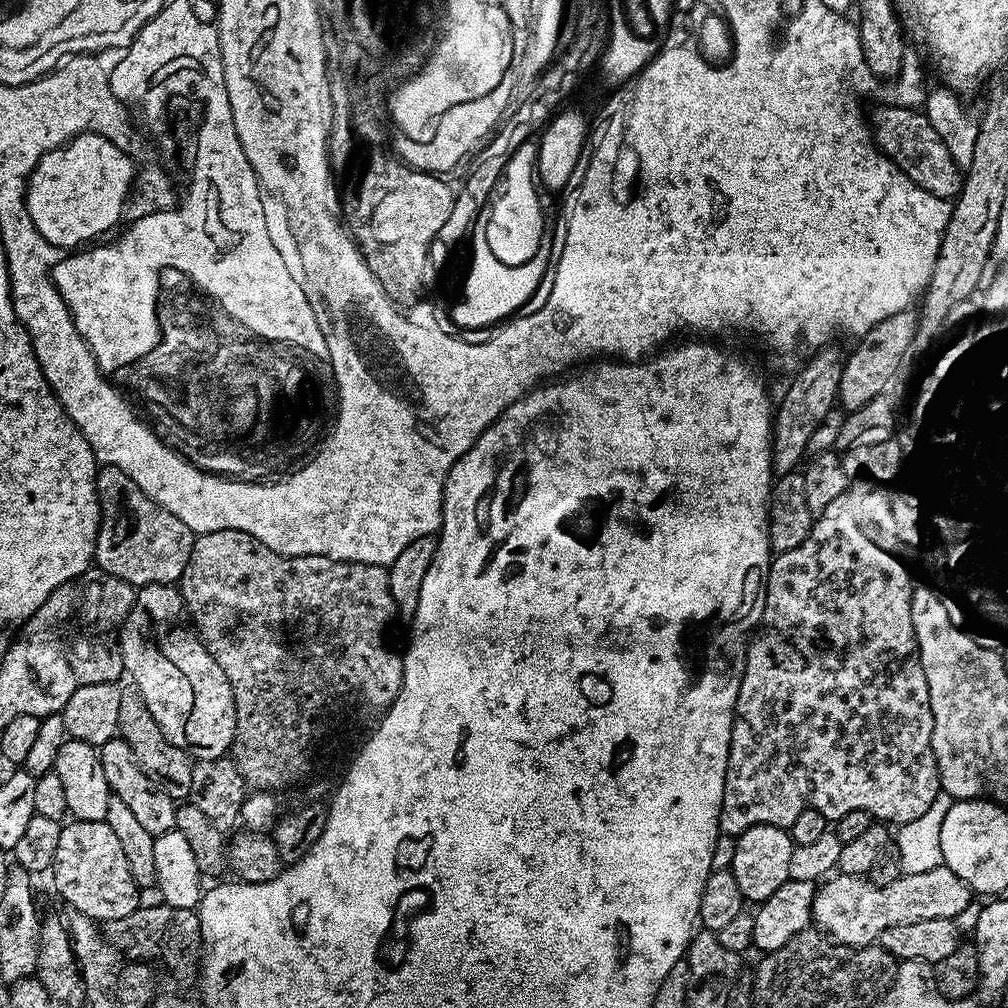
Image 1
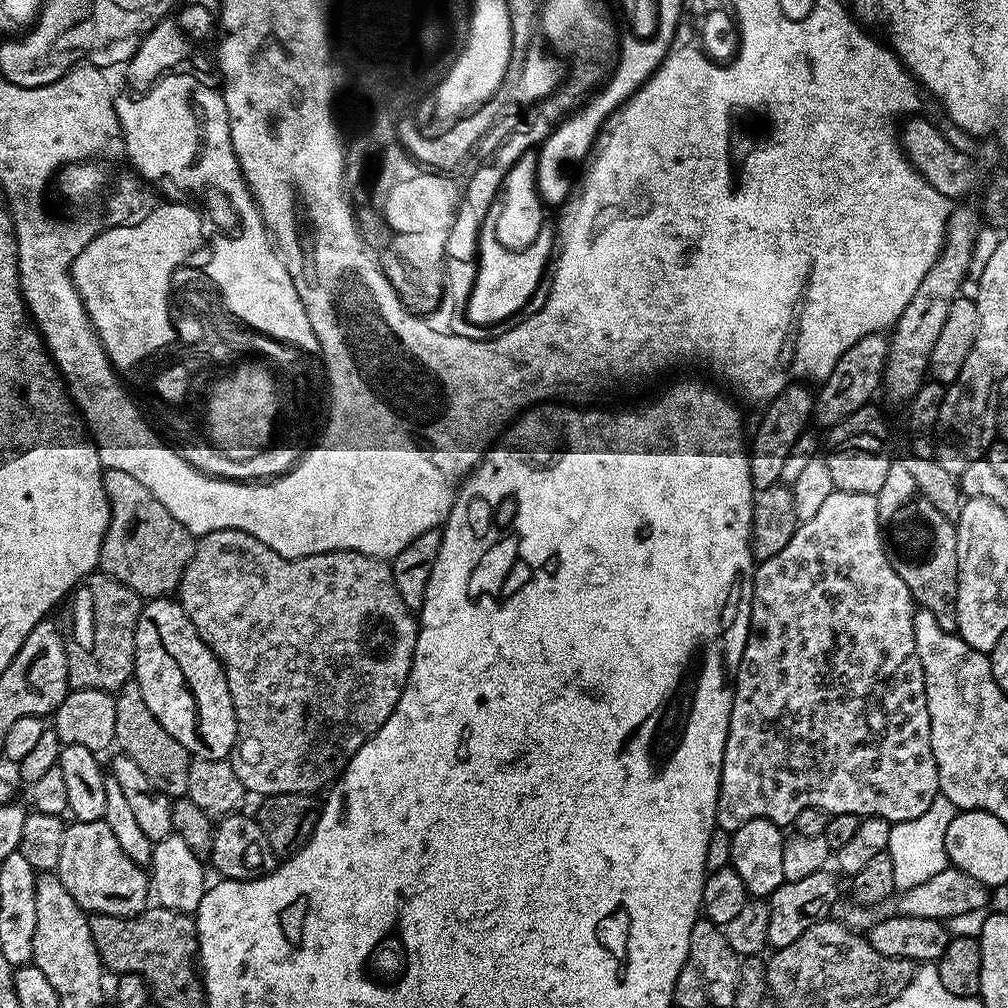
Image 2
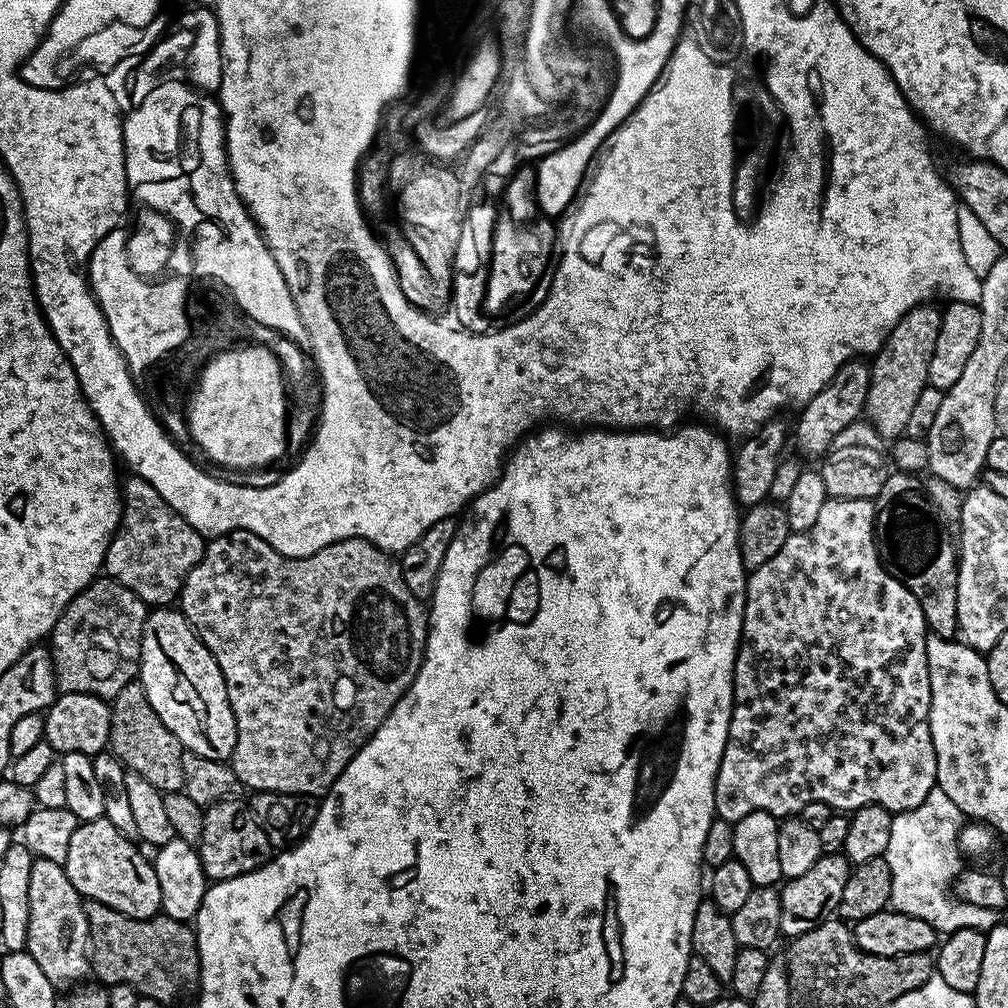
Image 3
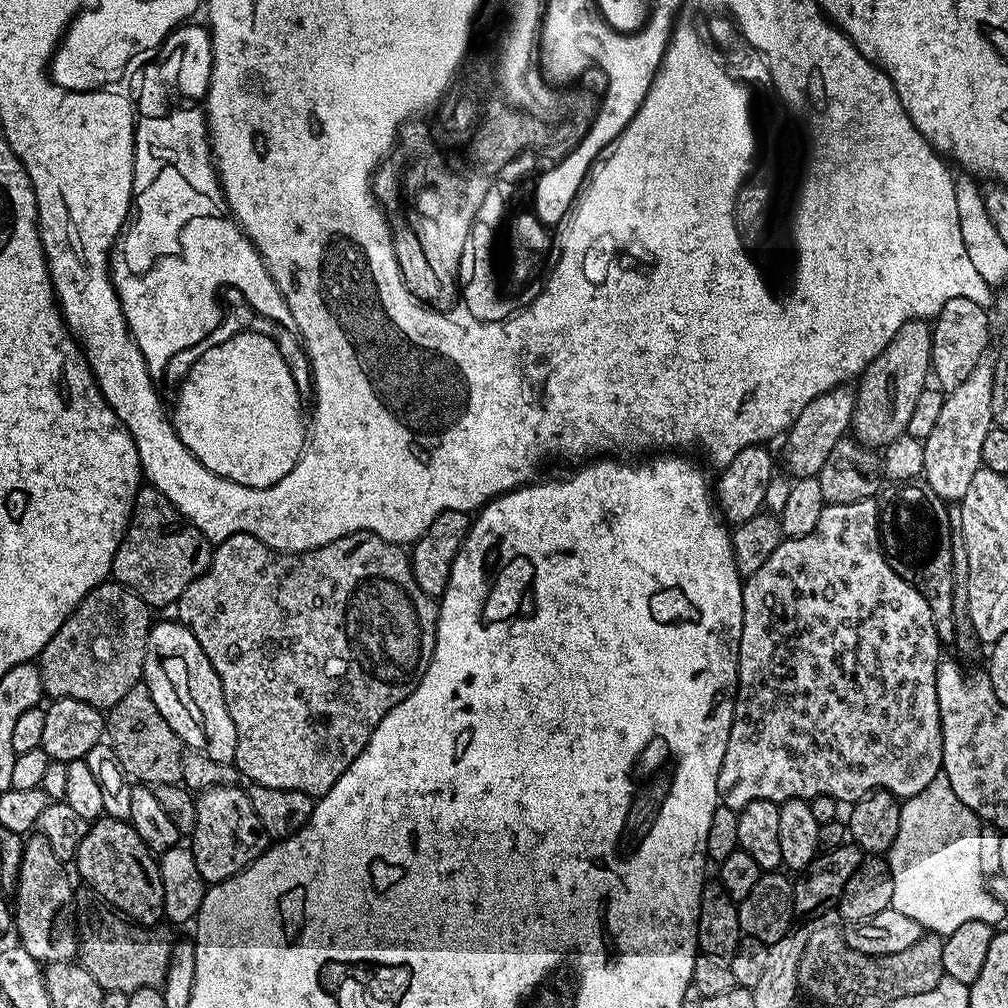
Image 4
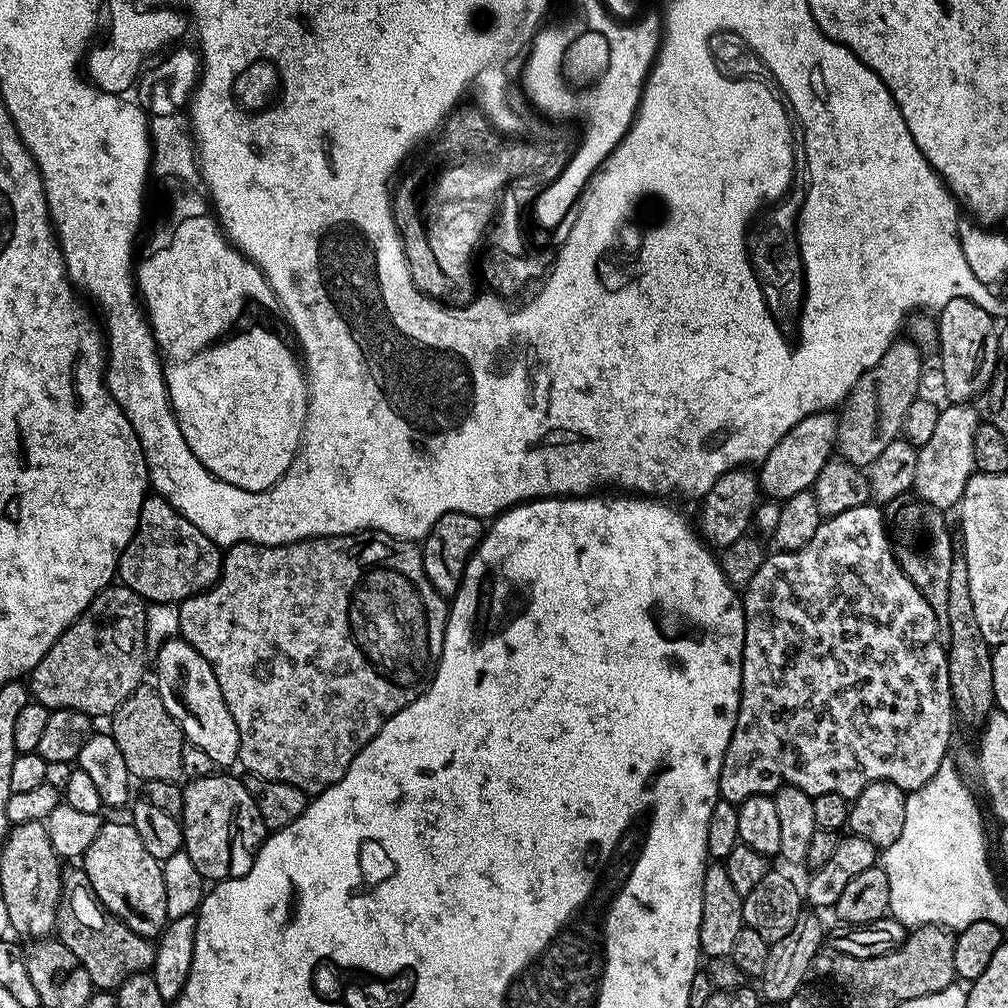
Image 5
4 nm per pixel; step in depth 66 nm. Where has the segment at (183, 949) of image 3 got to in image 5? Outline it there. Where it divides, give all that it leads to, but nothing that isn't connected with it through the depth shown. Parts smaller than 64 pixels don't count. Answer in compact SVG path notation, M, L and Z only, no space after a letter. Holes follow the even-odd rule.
M65 867L62 875L64 891L56 917L58 939L70 950L70 954L74 954L74 958L78 958L78 962L82 962L86 974L90 974L93 989L116 990L128 976L136 972L147 973L156 957L155 943L147 936L134 934L130 926L110 919L109 913L92 895L88 875L84 873L83 867Z

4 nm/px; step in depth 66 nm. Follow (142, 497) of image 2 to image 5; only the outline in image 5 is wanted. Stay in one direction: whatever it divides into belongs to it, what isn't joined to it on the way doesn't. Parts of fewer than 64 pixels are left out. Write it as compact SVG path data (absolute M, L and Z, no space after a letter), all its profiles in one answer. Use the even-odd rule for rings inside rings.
M149 494L144 497L140 521L132 534L132 540L124 547L124 553L120 556L118 565L119 583L133 588L146 602L154 604L175 605L195 592L202 592L205 588L212 587L220 576L222 552L218 545L198 526L194 526L183 514L169 506L167 500L159 494Z

